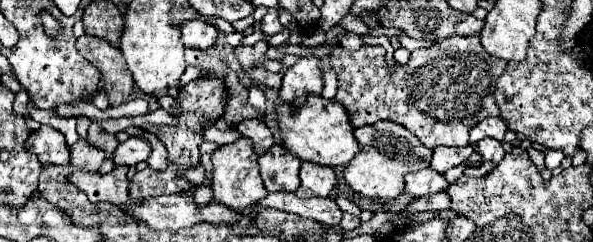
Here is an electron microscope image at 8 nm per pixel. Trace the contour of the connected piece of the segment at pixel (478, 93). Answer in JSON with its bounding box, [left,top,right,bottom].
[331,36,501,148]

